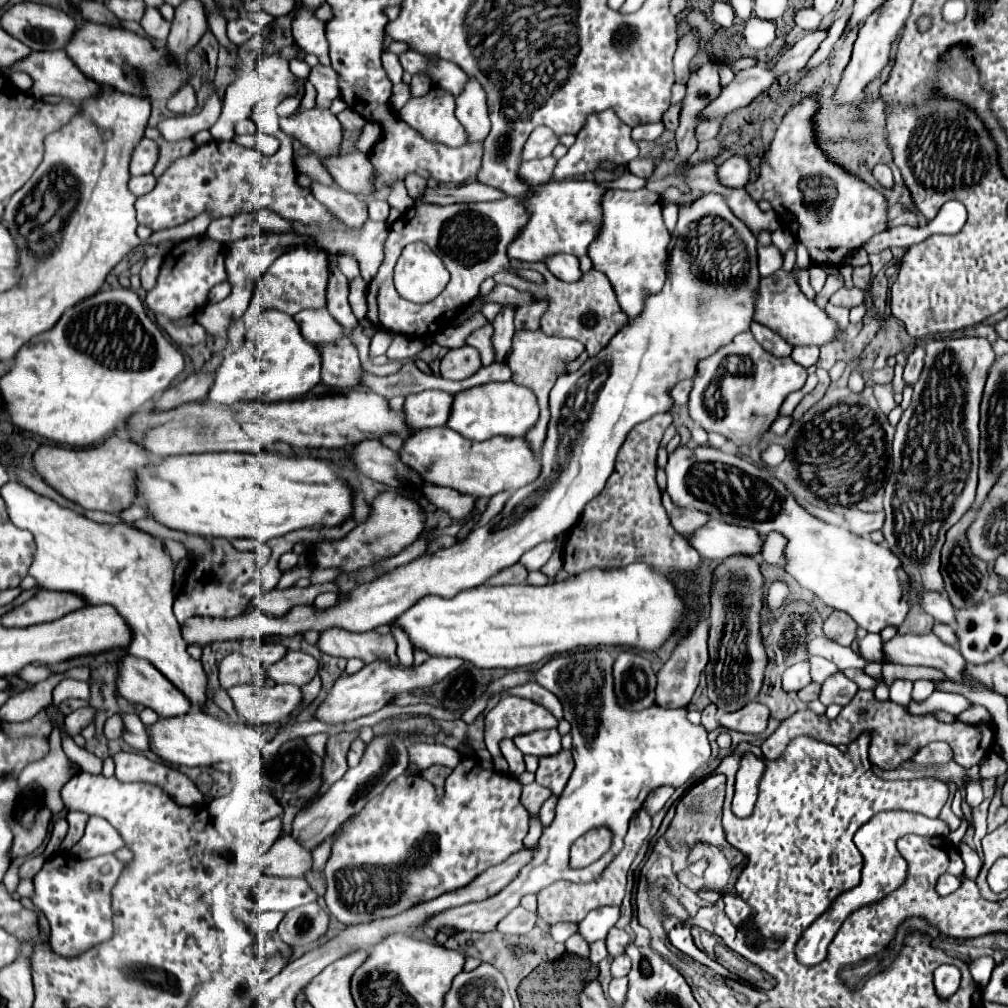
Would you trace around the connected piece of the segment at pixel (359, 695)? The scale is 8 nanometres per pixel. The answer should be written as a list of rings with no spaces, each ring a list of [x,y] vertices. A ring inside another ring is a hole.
[[[435,657],[427,659],[423,665],[413,667],[413,669],[403,669],[401,665],[391,667],[383,661],[375,661],[371,665],[365,665],[361,671],[357,671],[353,675],[341,675],[335,681],[335,685],[331,687],[331,691],[327,693],[327,697],[321,701],[321,705],[317,707],[313,717],[321,723],[327,723],[327,725],[355,721],[359,717],[365,717],[365,715],[379,711],[387,701],[391,701],[393,697],[397,697],[401,693],[413,691],[417,687],[431,687],[433,683],[445,679],[459,665],[463,665],[461,659],[435,659]]]

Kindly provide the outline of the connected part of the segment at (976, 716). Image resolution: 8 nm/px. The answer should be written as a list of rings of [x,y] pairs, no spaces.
[[[971,705],[971,707],[965,709],[963,713],[959,713],[957,719],[975,725],[975,723],[981,723],[981,721],[989,721],[991,715],[989,715],[989,711],[987,711],[985,707],[981,707],[981,705]]]

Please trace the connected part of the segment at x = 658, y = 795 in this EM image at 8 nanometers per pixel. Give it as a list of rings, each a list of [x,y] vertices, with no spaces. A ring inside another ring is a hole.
[[[657,787],[647,799],[645,799],[645,811],[653,817],[665,803],[667,803],[667,799],[673,795],[673,787]]]

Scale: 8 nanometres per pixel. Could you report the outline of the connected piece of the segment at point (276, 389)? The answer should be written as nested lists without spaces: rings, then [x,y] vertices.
[[[265,311],[247,325],[245,343],[241,349],[225,357],[215,371],[215,383],[207,401],[237,403],[237,401],[285,401],[297,399],[313,389],[321,379],[321,353],[313,343],[305,341],[293,317],[281,311]]]

